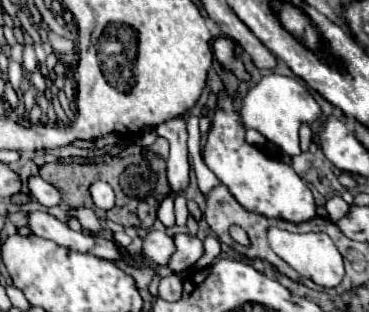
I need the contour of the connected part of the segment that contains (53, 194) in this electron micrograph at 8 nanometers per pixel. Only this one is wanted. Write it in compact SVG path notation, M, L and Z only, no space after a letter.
M31 176L29 178L29 188L31 188L33 196L47 208L63 204L63 198L61 198L59 190L55 186L51 186L49 182L45 182L41 176Z

